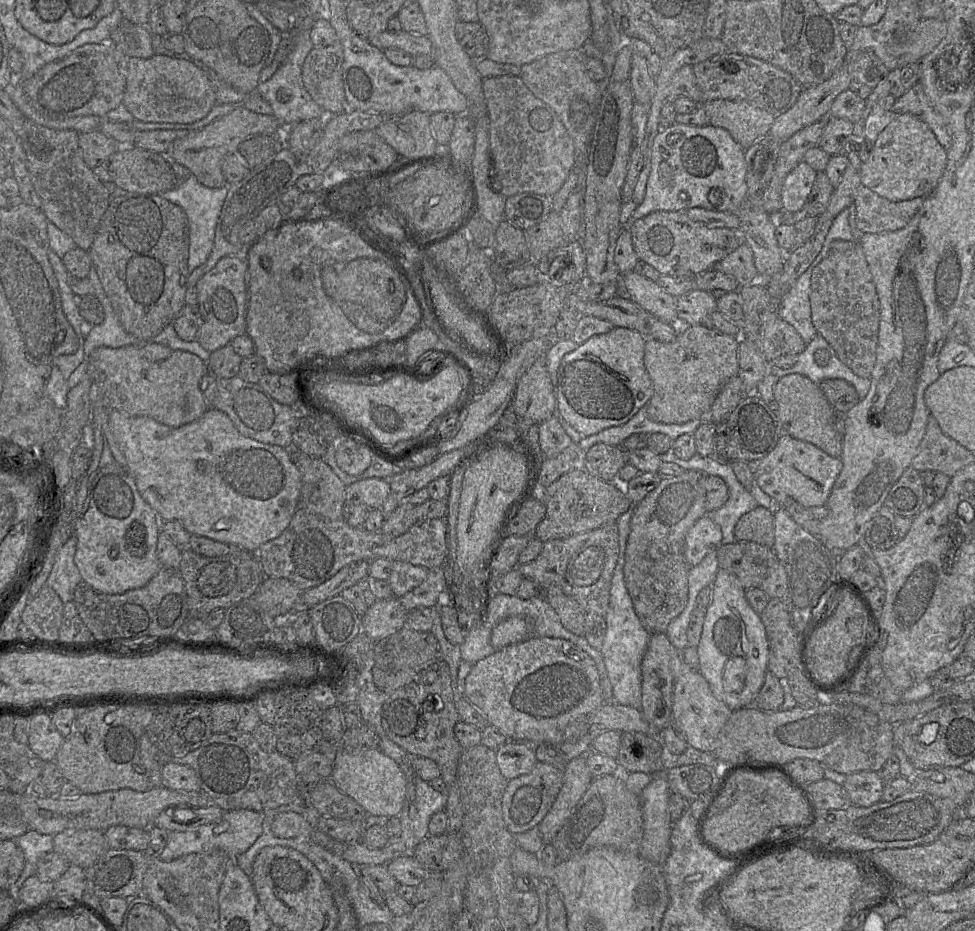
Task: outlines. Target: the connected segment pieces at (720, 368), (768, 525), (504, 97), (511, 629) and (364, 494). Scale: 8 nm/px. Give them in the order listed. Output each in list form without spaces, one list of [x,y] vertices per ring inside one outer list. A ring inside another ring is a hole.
[[[703,325],[682,326],[672,342],[646,338],[644,364],[653,384],[648,417],[664,424],[700,419],[712,406],[721,388],[738,374],[740,338]]]
[[[756,505],[744,513],[734,526],[736,542],[756,542],[771,547],[774,544],[773,510]]]
[[[519,76],[484,78],[483,94],[489,118],[492,189],[506,198],[520,193],[535,193],[552,198],[564,185],[574,166],[575,147],[565,126],[555,111],[535,97]]]
[[[512,616],[496,625],[491,633],[491,644],[494,649],[501,650],[509,645],[522,642],[531,637],[533,622],[522,616]]]
[[[363,479],[346,486],[345,505],[366,505],[369,509],[381,509],[389,492],[389,479]]]

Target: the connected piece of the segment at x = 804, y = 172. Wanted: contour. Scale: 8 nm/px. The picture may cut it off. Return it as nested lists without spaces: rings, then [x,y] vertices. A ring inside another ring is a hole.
[[[801,161],[785,178],[782,188],[782,210],[787,213],[802,213],[812,190],[817,172]]]

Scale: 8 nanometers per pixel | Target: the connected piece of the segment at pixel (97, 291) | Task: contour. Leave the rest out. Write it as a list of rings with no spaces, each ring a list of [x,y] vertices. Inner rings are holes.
[[[93,266],[88,274],[88,279],[93,286],[93,294],[103,306],[105,318],[101,324],[89,326],[84,340],[85,357],[99,347],[120,348],[128,345],[142,345],[143,343],[139,343],[134,336],[126,332],[118,321]]]

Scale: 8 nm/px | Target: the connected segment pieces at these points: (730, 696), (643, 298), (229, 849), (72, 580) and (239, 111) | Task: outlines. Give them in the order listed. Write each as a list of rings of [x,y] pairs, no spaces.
[[[718,569],[712,583],[712,599],[705,610],[705,619],[698,645],[698,671],[708,682],[713,695],[736,710],[748,707],[765,680],[769,647],[765,626],[745,597],[738,578],[729,571]]]
[[[635,271],[620,274],[621,288],[627,296],[658,319],[678,325],[677,298],[666,293],[655,281]]]
[[[249,809],[225,811],[221,821],[201,825],[193,831],[172,831],[164,849],[158,854],[163,861],[171,861],[192,853],[207,853],[223,850],[231,858],[249,849],[263,830],[263,814]]]
[[[73,535],[60,548],[45,585],[52,588],[65,604],[73,601],[76,586],[82,581],[74,563],[77,538]]]
[[[239,107],[209,125],[189,132],[185,138],[177,141],[166,155],[172,161],[187,167],[202,185],[219,188],[227,184],[222,172],[224,158],[237,153],[239,145],[248,137],[259,134],[273,135],[280,126],[281,122],[274,115],[258,114]]]

